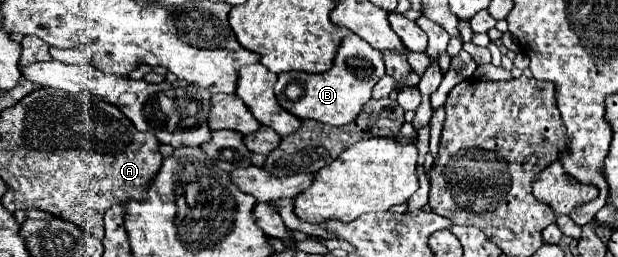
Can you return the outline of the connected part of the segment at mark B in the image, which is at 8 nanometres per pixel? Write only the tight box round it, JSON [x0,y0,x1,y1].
[276,34,386,126]

